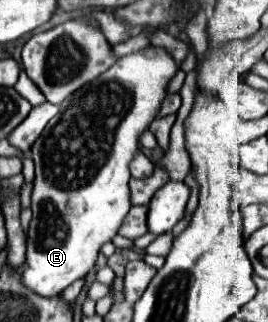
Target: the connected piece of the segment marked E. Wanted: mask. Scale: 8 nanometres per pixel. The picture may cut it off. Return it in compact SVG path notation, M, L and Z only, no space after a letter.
M149 45L147 49L141 49L137 53L125 55L119 59L117 65L113 65L109 71L105 71L103 75L99 75L99 79L95 79L93 83L87 83L85 87L81 87L81 91L75 91L73 95L69 95L69 99L65 99L65 103L61 103L59 113L47 123L47 127L43 129L43 133L39 135L39 139L33 143L31 147L31 157L35 161L35 185L33 185L33 197L31 197L31 209L33 209L33 219L29 223L29 231L27 231L27 253L25 253L25 269L21 273L21 283L31 289L33 293L41 295L41 297L59 297L73 281L83 279L95 265L99 249L103 243L111 241L117 235L117 227L123 223L127 211L129 211L129 161L133 159L133 155L139 151L139 135L149 127L149 123L155 119L157 109L165 97L165 87L169 83L169 79L177 73L177 65L173 63L173 59L169 59L167 51L161 51L161 47L153 47Z

